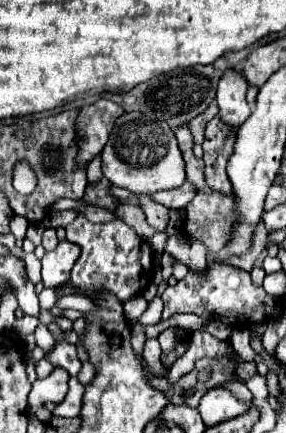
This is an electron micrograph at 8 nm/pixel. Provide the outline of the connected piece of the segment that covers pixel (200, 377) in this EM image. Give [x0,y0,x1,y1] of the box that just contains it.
[149,358,233,408]

